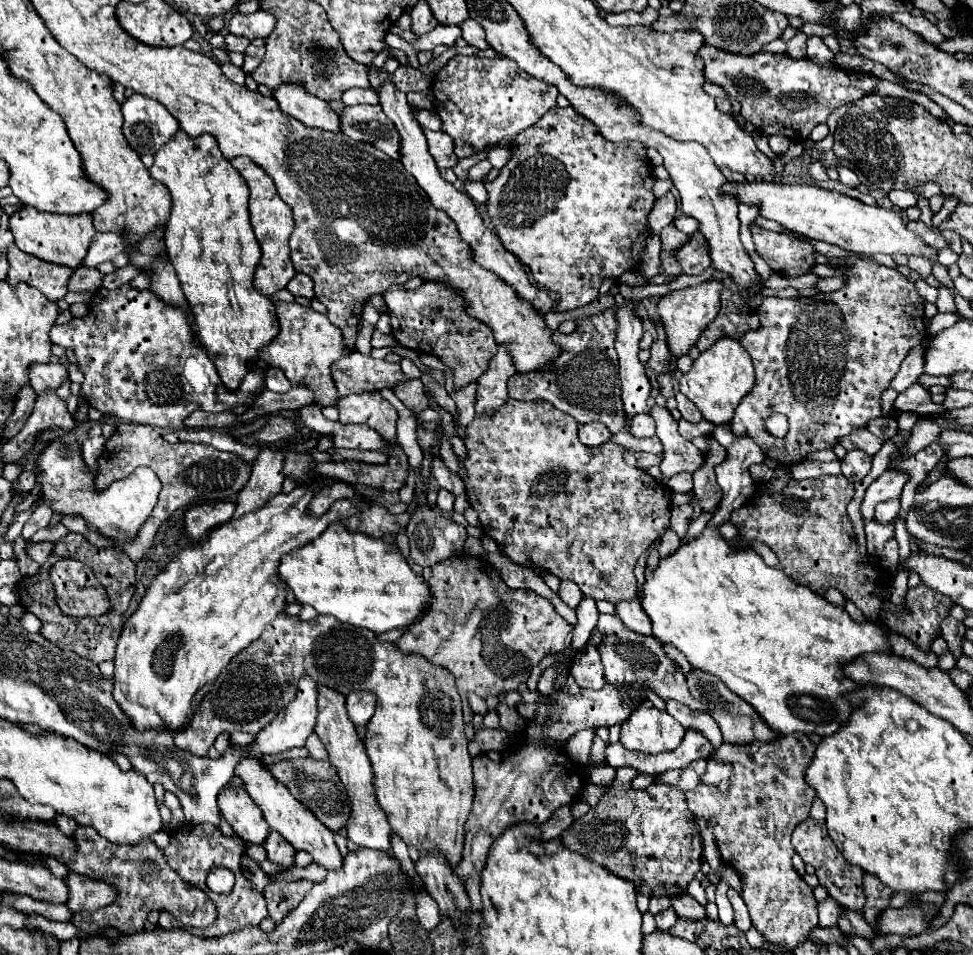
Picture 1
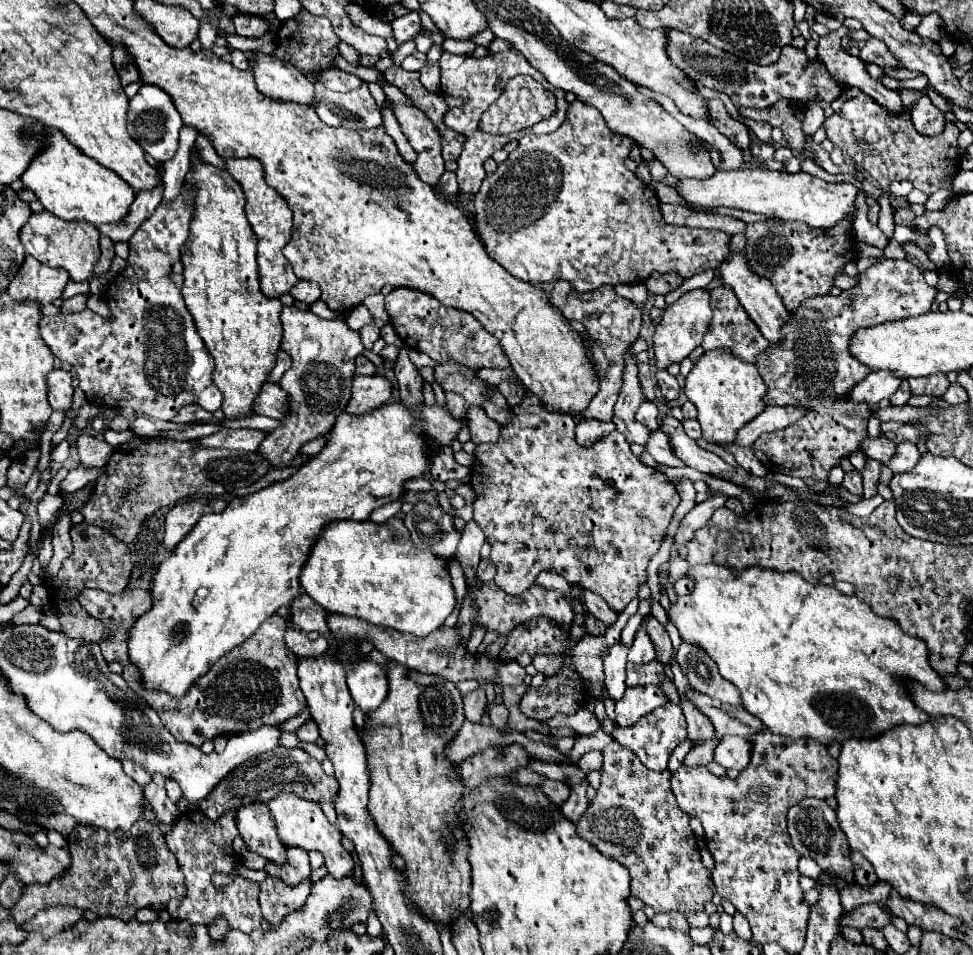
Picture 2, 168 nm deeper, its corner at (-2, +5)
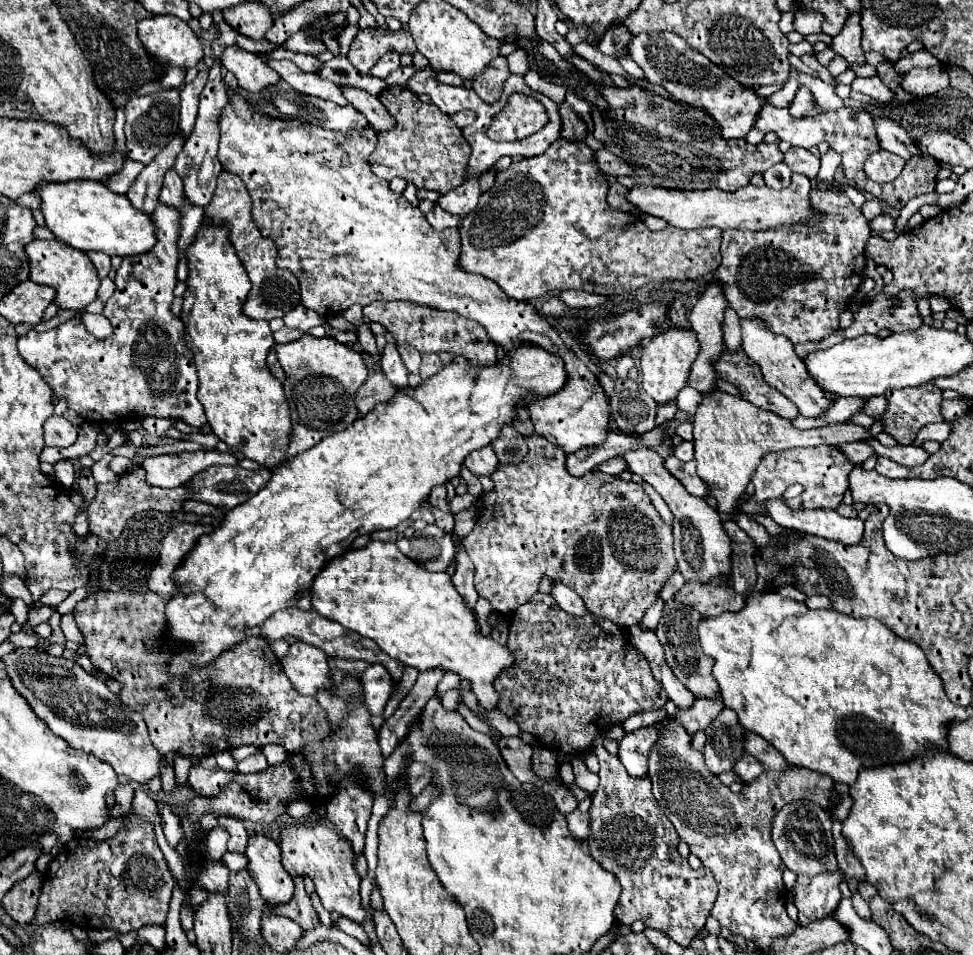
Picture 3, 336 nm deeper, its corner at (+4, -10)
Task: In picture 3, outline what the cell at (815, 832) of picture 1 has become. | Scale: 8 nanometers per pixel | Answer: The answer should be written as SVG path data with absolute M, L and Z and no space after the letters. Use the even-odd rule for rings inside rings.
M799 800L783 806L773 818L773 842L785 866L799 876L817 876L821 872L835 872L837 860L833 850L829 812L809 800Z

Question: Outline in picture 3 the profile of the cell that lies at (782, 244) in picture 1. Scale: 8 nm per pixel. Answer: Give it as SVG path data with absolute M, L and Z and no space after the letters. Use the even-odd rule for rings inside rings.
M811 190L813 208L825 212L825 218L817 226L795 224L791 228L777 228L765 232L741 232L725 230L721 242L721 266L717 278L725 288L725 298L733 310L741 316L763 318L765 324L787 336L793 344L807 340L821 340L839 328L839 314L849 306L851 296L865 278L865 244L869 240L869 224L861 210L845 194L831 194Z

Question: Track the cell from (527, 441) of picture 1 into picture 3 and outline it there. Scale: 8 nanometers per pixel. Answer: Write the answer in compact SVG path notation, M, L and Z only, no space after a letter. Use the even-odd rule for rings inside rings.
M539 434L525 436L525 442L527 442L529 452L527 452L527 456L525 456L523 462L517 462L517 464L499 464L497 472L493 472L491 480L493 480L495 486L493 486L491 492L487 492L487 494L483 494L483 496L477 498L477 504L475 504L477 506L475 526L469 532L469 536L463 540L463 548L469 554L469 558L473 560L473 564L475 564L475 588L477 588L479 596L487 598L491 602L491 608L497 610L497 612L501 612L501 614L515 612L521 604L525 604L538 591L539 582L543 580L543 576L547 576L553 584L565 584L571 590L575 590L585 600L585 606L589 608L589 612L593 612L595 616L601 616L603 620L613 620L615 624L621 624L625 628L639 624L643 612L655 602L657 592L661 590L663 582L677 568L677 562L675 562L675 556L673 556L671 528L667 524L663 524L659 512L655 510L651 498L645 494L645 490L643 490L641 484L637 484L633 480L623 480L623 478L613 476L613 474L605 474L601 470L591 470L585 476L577 476L577 478L569 476L569 472L565 472L565 452L563 452L563 448L557 448L557 444L549 442L547 438L543 438Z

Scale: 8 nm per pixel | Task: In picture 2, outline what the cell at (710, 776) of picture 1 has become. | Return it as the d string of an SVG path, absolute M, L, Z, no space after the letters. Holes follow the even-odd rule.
M727 735L721 739L719 747L715 749L715 761L723 765L725 769L739 769L743 771L749 761L751 761L751 741L737 737L737 735Z

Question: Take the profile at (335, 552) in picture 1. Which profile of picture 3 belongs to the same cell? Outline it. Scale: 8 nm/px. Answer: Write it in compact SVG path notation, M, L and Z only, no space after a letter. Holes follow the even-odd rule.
M371 540L365 548L349 550L345 556L329 560L325 568L321 568L321 572L315 576L309 592L313 610L319 616L337 620L341 626L375 640L385 654L403 662L405 666L415 666L421 672L429 668L443 668L461 674L461 678L471 680L479 704L487 710L495 708L497 694L493 690L493 680L501 668L507 668L513 662L513 654L507 650L507 646L497 644L493 638L477 634L475 614L467 610L447 572L427 572L405 554L401 554L393 542Z

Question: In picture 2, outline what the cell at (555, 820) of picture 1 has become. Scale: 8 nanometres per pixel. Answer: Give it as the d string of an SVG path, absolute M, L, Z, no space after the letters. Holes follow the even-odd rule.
M583 781L583 783L579 783L579 785L573 785L569 799L561 805L563 815L565 815L567 819L571 819L573 823L577 823L577 821L581 819L581 815L587 811L589 799L587 799L587 795L585 795L585 789L587 789L587 781Z

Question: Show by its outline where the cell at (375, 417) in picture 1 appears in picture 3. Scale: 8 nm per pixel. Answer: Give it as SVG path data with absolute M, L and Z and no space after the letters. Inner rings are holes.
M371 370L369 378L361 384L361 388L355 392L355 404L359 410L359 416L365 416L381 402L389 402L395 396L397 388L385 378L383 372Z

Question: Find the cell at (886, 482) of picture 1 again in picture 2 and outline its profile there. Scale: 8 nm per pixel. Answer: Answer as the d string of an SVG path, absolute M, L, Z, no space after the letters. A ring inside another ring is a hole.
M903 441L903 443L897 445L895 461L889 461L889 467L891 467L893 473L897 473L897 471L901 473L901 469L911 469L911 467L915 467L917 461L919 461L919 457L921 457L919 449L917 449L913 443Z

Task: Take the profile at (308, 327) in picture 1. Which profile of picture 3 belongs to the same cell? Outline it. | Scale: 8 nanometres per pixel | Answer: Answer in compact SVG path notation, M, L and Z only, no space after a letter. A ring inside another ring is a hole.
M305 334L299 340L275 344L275 352L281 368L287 374L283 388L293 426L287 446L287 458L291 458L317 446L323 438L343 432L353 420L357 420L353 396L355 390L367 380L369 370L359 352L329 336L313 338Z

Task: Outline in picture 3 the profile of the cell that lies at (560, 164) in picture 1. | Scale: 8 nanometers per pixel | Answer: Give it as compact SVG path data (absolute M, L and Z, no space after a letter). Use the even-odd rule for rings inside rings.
M557 140L555 144L551 144L541 156L533 156L533 158L523 158L519 162L511 162L511 166L505 172L499 172L495 176L495 184L491 186L489 192L483 192L479 198L479 206L469 212L469 216L463 218L461 222L461 260L459 266L467 272L475 272L481 274L489 280L493 280L495 284L501 286L501 290L517 300L531 300L531 298L539 298L549 294L549 290L585 290L591 294L603 294L603 296L613 296L613 294L627 294L627 292L635 292L641 286L649 284L649 282L689 282L689 280L697 280L705 274L715 274L717 266L721 264L721 254L719 254L719 246L721 246L721 230L717 228L705 228L705 230L679 230L679 228L665 228L659 232L649 230L641 218L629 214L629 212L621 212L621 210L613 210L607 202L607 192L609 192L609 182L605 178L605 174L601 172L597 160L595 160L595 150L591 150L583 140L581 142L571 142L571 140Z

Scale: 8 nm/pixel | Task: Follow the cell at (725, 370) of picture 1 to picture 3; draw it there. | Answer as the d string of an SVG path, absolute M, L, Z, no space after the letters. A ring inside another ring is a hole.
M717 388L709 392L709 396L703 396L693 416L697 474L709 486L709 494L717 498L719 512L735 510L735 504L745 492L745 486L749 484L753 470L763 454L797 446L819 446L819 444L839 446L845 442L861 442L861 440L871 440L869 428L863 428L859 424L833 424L799 432L791 426L789 420L769 410L757 408L755 404L749 404L749 400L745 400L743 396L731 396Z

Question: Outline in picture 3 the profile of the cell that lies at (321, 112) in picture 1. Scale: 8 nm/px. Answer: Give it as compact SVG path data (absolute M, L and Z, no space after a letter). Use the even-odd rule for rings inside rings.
M231 46L223 52L223 66L233 72L239 80L239 88L259 94L259 90L265 90L269 86L275 86L281 76L273 72L257 54L251 54L239 46Z

